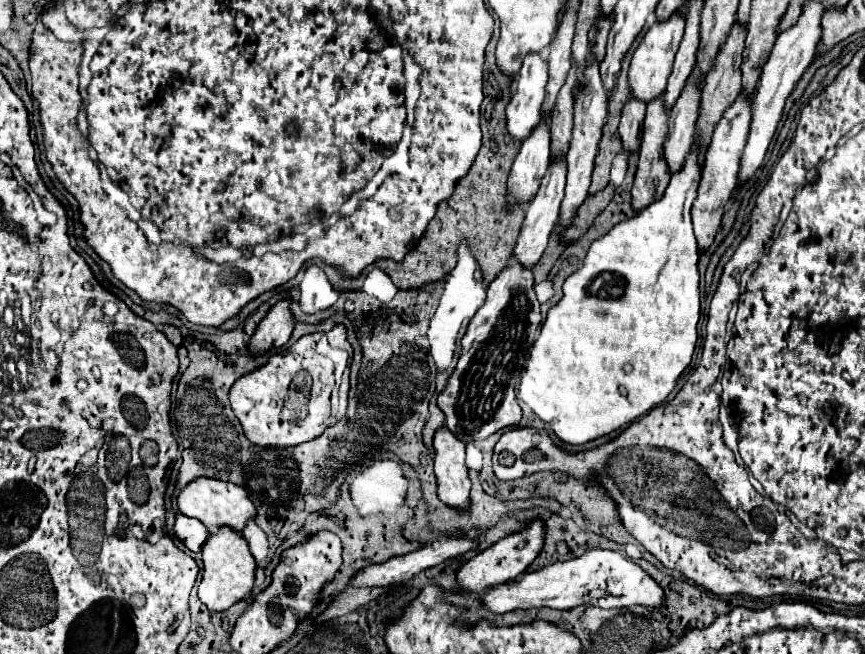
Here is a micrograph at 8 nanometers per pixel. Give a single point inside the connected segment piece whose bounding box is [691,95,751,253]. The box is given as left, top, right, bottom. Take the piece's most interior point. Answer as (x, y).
(719, 174)

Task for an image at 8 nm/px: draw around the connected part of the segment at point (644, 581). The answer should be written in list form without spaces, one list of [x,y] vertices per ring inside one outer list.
[[[593,549],[581,555],[579,559],[553,563],[543,569],[521,575],[517,581],[493,587],[481,597],[481,603],[487,607],[487,611],[501,615],[507,611],[533,609],[533,607],[551,607],[551,609],[573,609],[579,605],[597,605],[601,609],[615,609],[629,605],[659,607],[663,599],[665,599],[663,589],[637,563],[627,561],[617,551]]]

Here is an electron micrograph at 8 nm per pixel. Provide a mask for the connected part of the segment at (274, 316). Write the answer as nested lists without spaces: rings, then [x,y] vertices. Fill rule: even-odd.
[[[289,299],[277,301],[269,309],[267,317],[259,323],[253,337],[249,339],[249,353],[253,357],[259,357],[271,349],[279,349],[289,341],[293,331],[293,315],[289,311],[289,305]]]

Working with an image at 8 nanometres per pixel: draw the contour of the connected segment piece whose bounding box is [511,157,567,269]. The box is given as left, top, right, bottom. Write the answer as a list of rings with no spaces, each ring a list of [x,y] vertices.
[[[559,157],[559,159],[553,159],[543,181],[541,181],[541,187],[535,195],[535,199],[529,203],[529,209],[525,213],[525,219],[523,219],[523,225],[521,225],[521,233],[517,237],[517,243],[511,251],[511,255],[527,269],[531,269],[543,255],[545,247],[547,247],[547,241],[549,241],[549,235],[557,223],[557,215],[559,215],[559,205],[563,201],[563,189],[565,189],[565,173],[567,173],[567,165],[565,165],[565,157]]]

